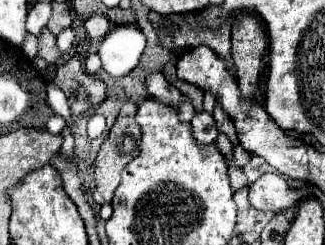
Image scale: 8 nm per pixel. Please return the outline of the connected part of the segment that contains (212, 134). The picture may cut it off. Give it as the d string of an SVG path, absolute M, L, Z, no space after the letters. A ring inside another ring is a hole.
M203 111L191 119L191 131L193 131L195 143L201 143L201 145L215 143L215 139L217 139L215 121L207 111Z

